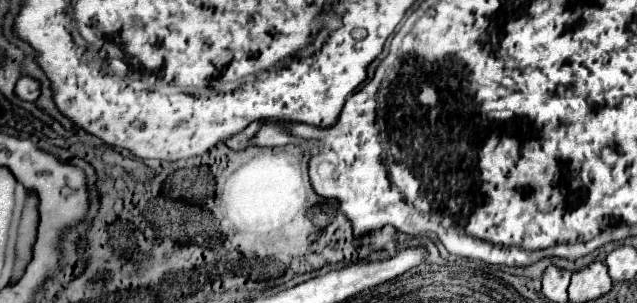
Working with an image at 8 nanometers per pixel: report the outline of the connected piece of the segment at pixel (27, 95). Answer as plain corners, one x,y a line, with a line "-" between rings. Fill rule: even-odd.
22,77
16,83
16,95
24,101
36,101
40,97
40,81
34,77

